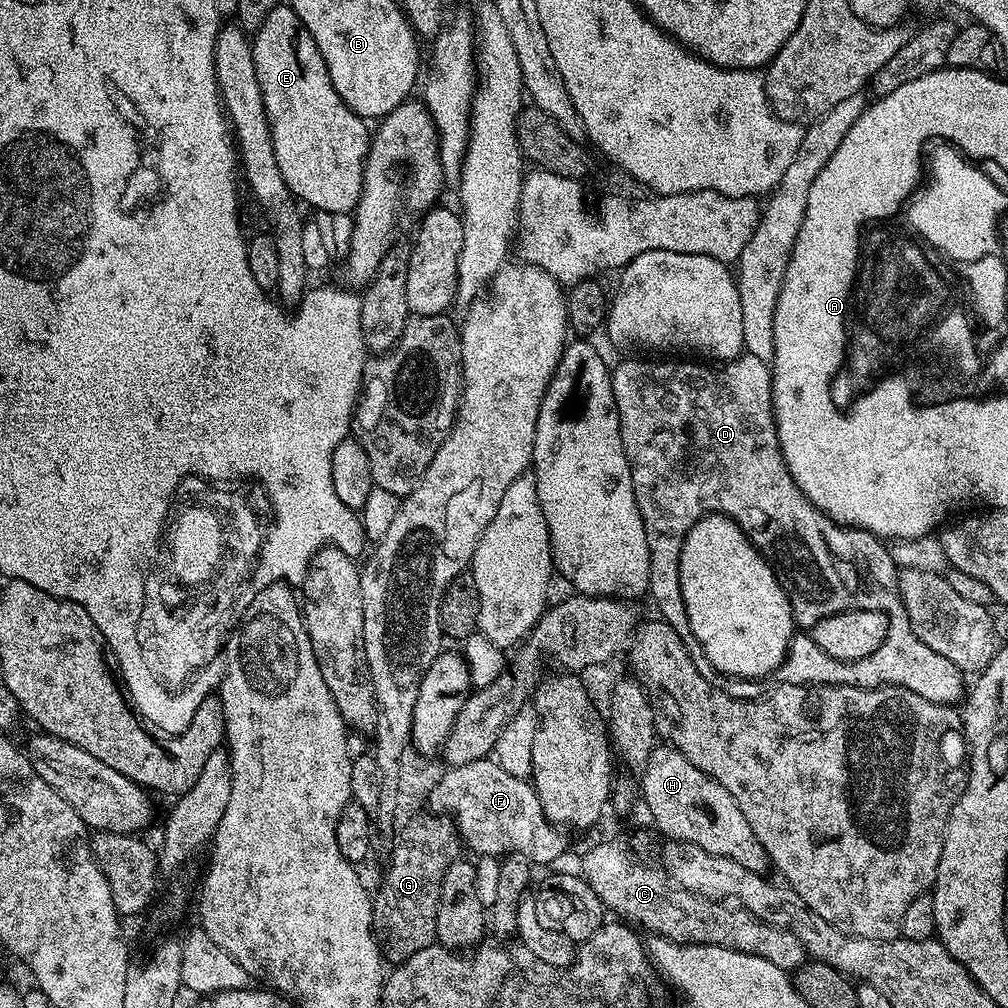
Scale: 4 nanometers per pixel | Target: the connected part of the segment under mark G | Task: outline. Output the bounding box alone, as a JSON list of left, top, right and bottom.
[372,814,462,966]

